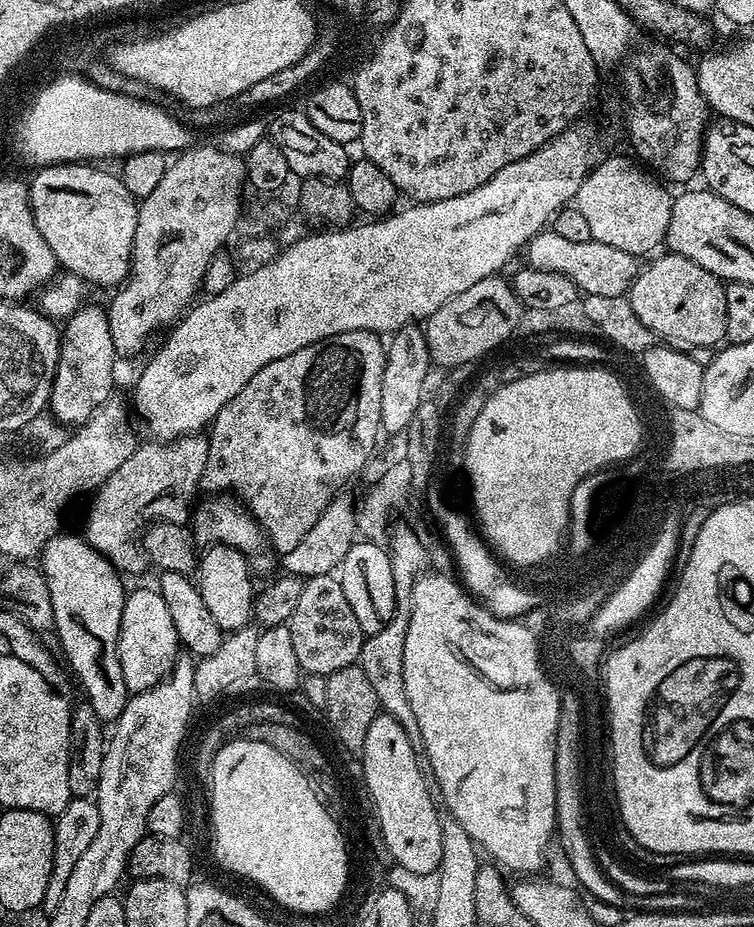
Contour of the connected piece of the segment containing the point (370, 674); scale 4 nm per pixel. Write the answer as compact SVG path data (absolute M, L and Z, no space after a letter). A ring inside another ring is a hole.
M397 523L391 529L386 551L390 558L390 570L394 574L394 614L390 622L382 626L380 632L373 632L365 635L364 645L360 651L358 667L366 674L366 679L370 682L376 695L377 705L387 715L393 716L406 730L406 738L410 738L410 746L414 746L414 754L419 757L424 756L424 743L422 742L422 730L418 727L418 722L414 719L414 709L410 707L410 698L406 698L406 678L402 670L402 654L406 650L406 630L410 630L410 598L414 590L414 582L419 576L425 575L428 564L428 552L424 549L424 544L420 541L420 536L408 524Z

